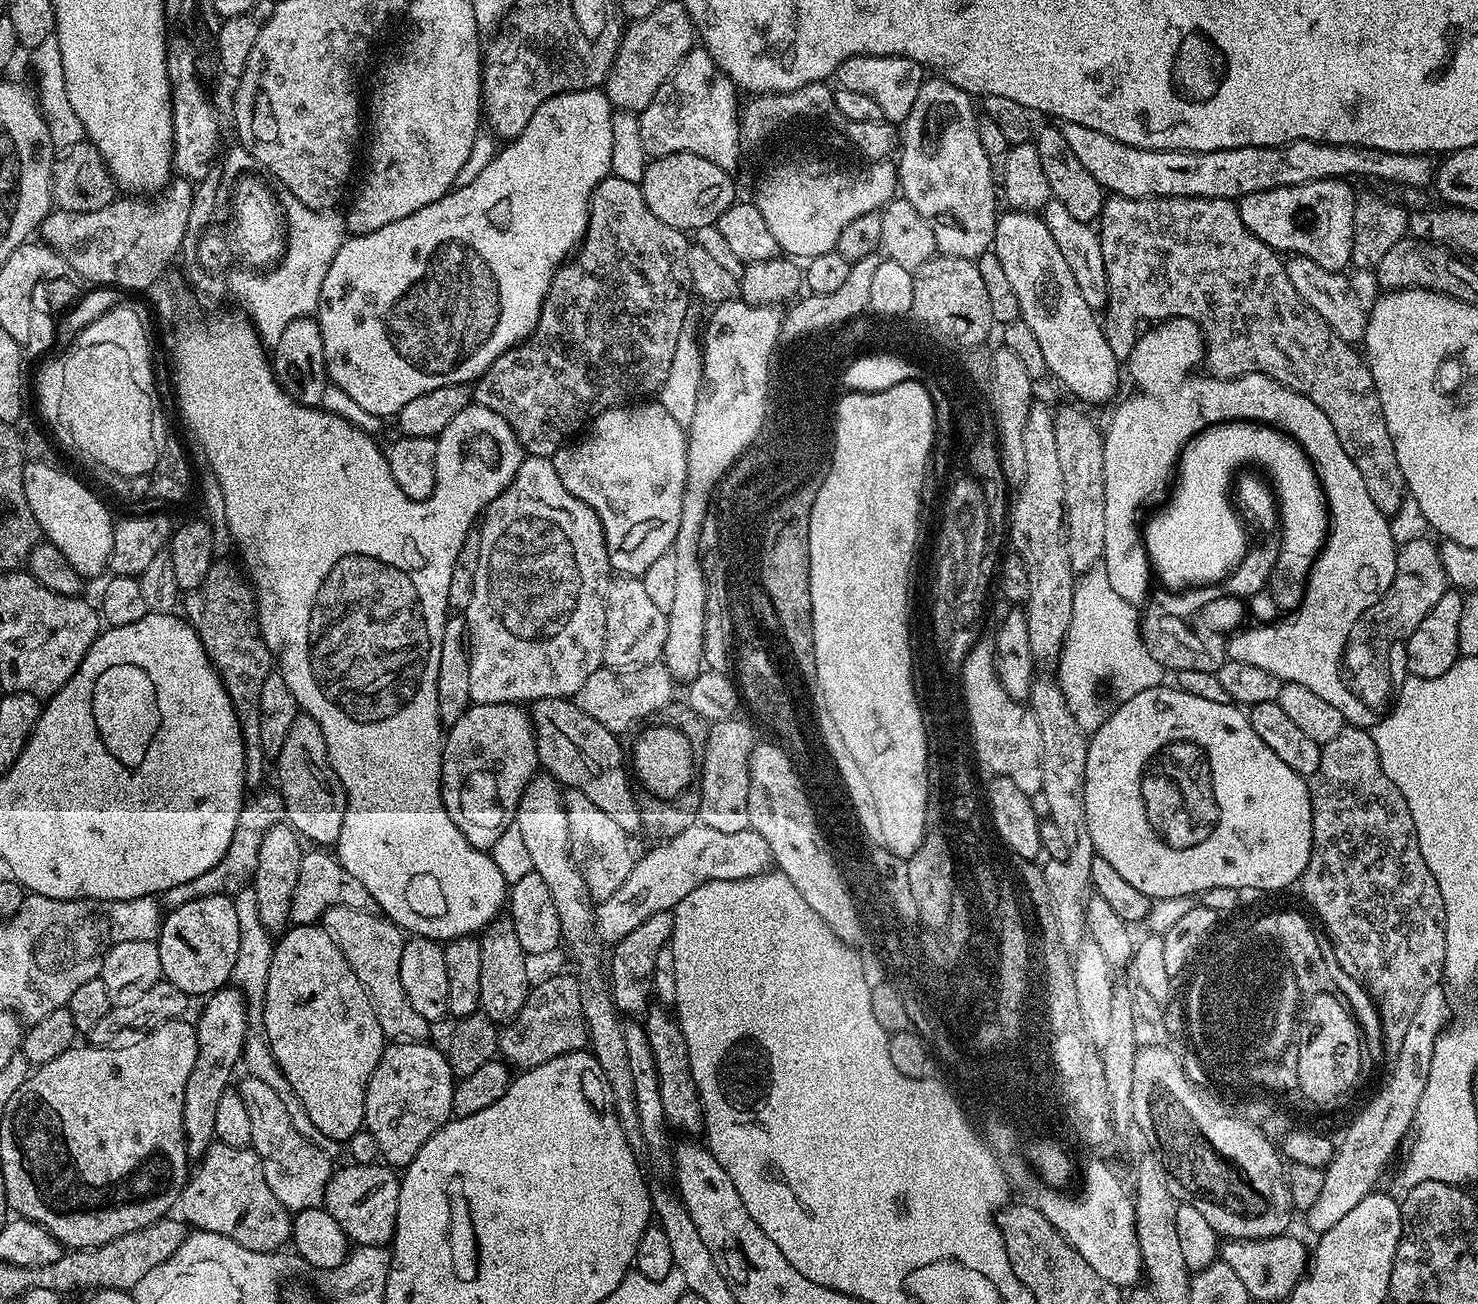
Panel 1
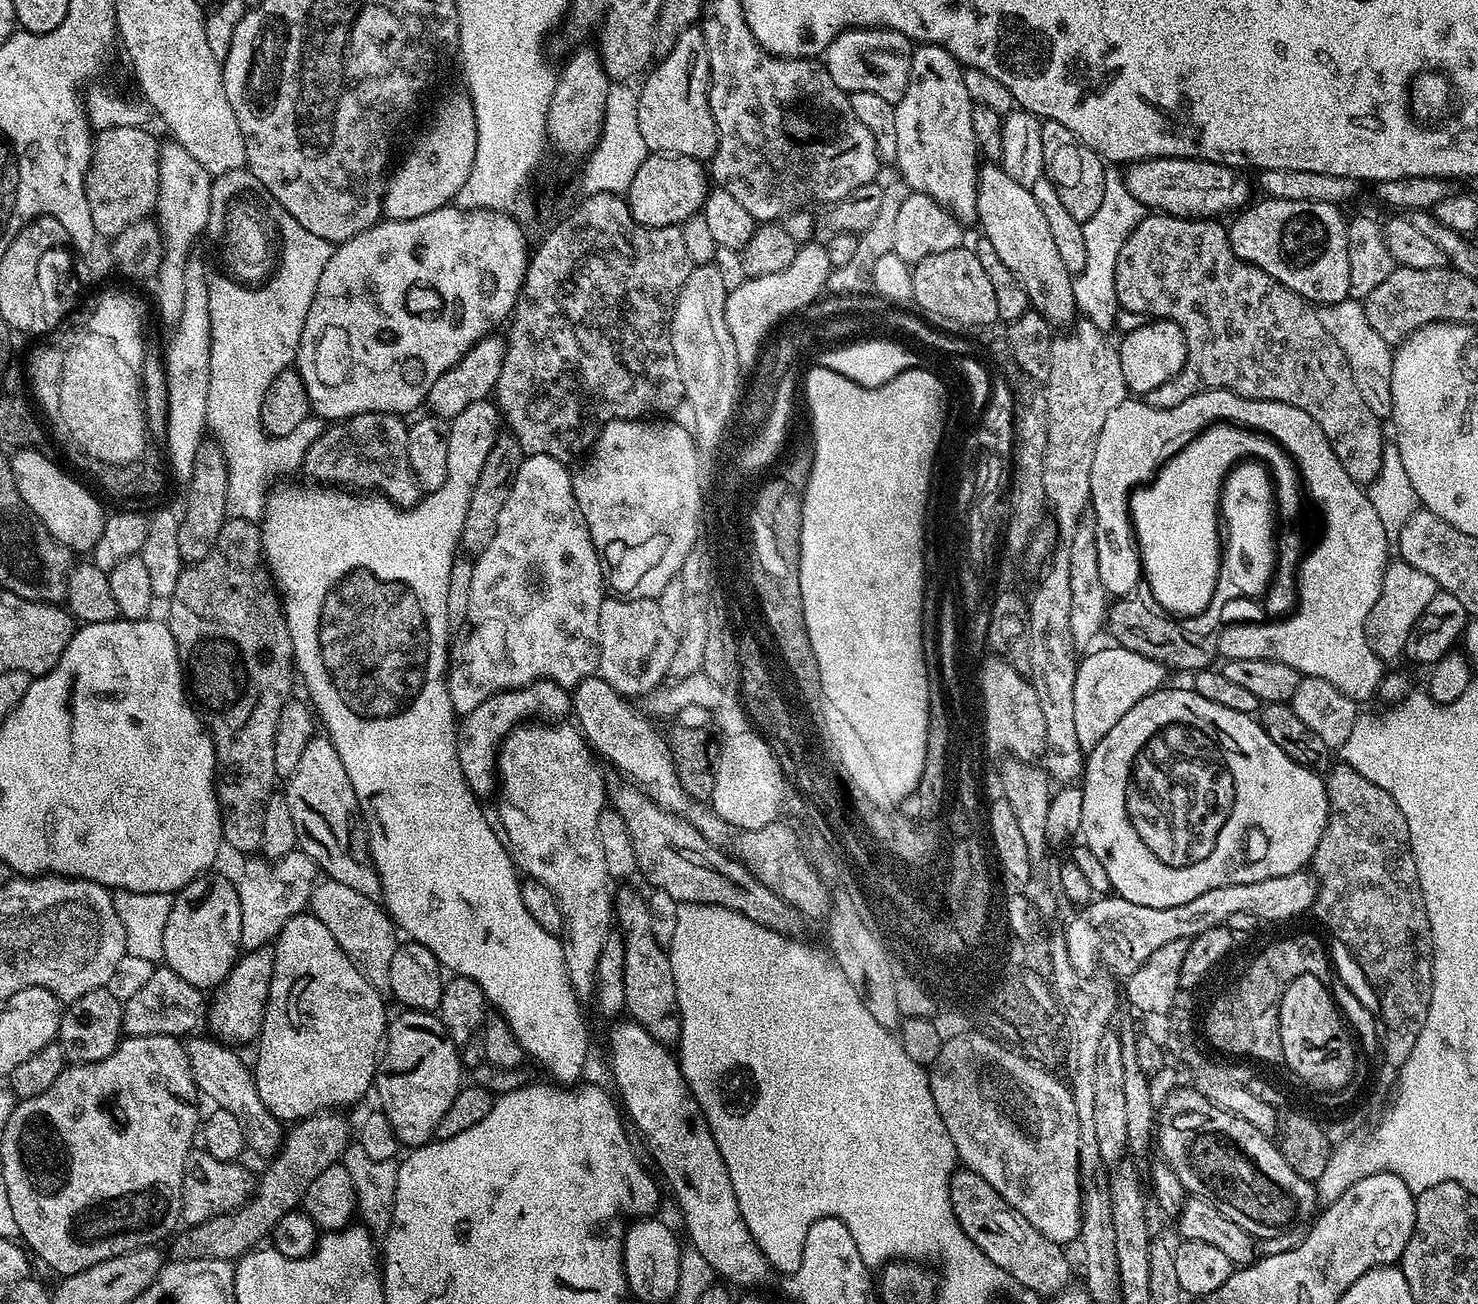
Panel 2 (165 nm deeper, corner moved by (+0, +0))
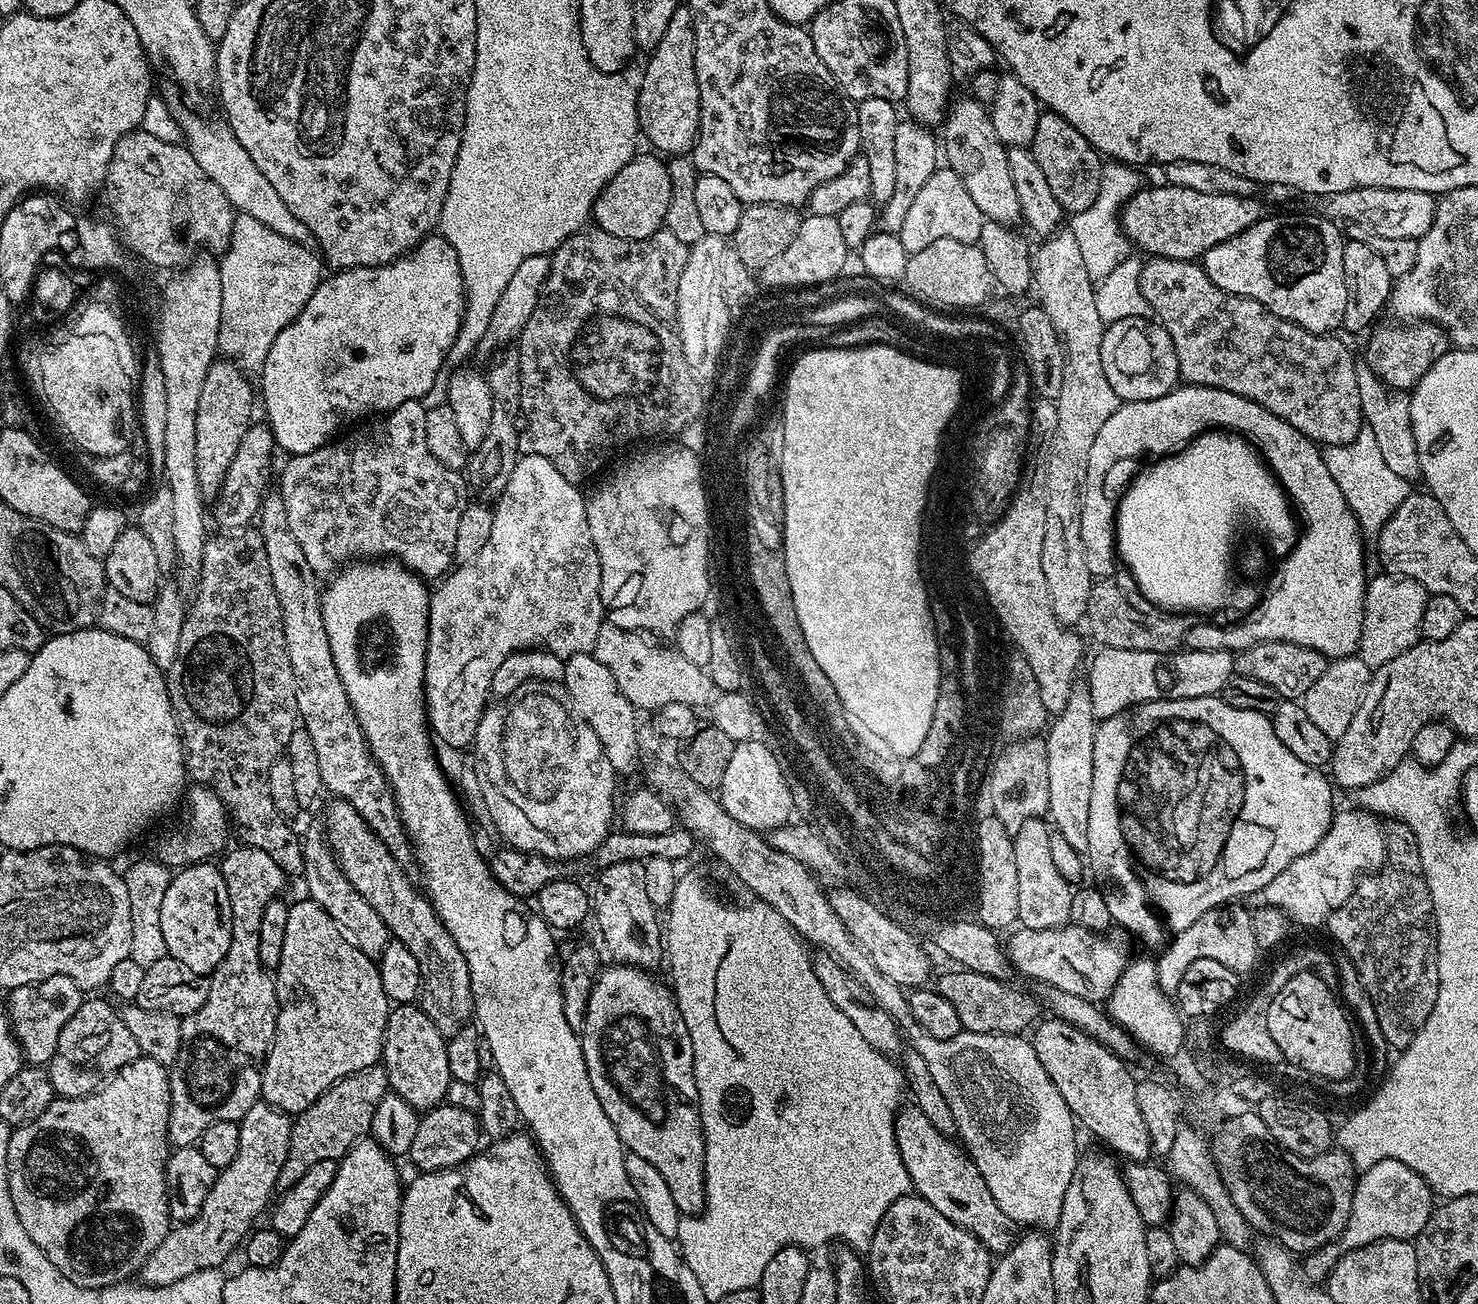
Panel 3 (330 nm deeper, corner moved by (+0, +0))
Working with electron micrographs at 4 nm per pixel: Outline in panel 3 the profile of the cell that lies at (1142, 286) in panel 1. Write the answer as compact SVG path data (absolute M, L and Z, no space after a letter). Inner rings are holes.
M1161 256L1145 259L1140 270L1140 289L1142 290L1142 298L1146 298L1146 302L1150 306L1152 316L1163 324L1164 329L1168 331L1174 342L1176 347L1176 371L1179 379L1185 385L1221 388L1222 390L1230 390L1234 394L1242 394L1242 398L1250 398L1254 402L1258 402L1258 406L1266 406L1266 410L1278 414L1278 418L1290 422L1290 426L1294 426L1294 430L1306 434L1320 446L1338 447L1357 438L1360 428L1365 425L1364 415L1362 414L1362 398L1358 394L1358 382L1356 381L1358 360L1356 361L1352 357L1351 350L1339 340L1339 335L1302 330L1302 326L1278 318L1273 312L1266 310L1266 306L1262 306L1262 302L1254 302L1254 298L1229 296L1227 292L1222 291L1218 286L1214 286L1214 282L1210 282L1203 263L1195 260L1171 260Z

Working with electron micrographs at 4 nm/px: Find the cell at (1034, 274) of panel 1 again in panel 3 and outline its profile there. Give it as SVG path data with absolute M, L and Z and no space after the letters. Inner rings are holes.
M964 94L961 100L953 99L948 106L948 115L942 125L942 156L947 167L962 178L966 191L978 210L982 210L985 220L993 220L998 224L1016 226L1021 223L1018 193L1014 191L1014 182L1010 179L1008 149L998 138L994 130L989 109Z

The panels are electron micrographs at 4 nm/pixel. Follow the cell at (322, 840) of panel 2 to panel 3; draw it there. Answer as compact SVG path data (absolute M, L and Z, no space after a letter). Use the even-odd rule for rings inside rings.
M333 799L331 803L332 805L324 812L322 827L325 836L328 837L328 846L336 857L336 864L342 870L342 874L346 874L354 890L358 890L358 894L362 894L362 898L366 898L366 902L374 906L374 914L378 914L378 918L386 922L389 937L402 942L402 946L406 946L406 950L414 954L422 985L418 1007L430 1018L430 1022L434 1022L434 1026L438 1026L443 1036L451 1038L458 1035L474 1016L470 966L466 966L466 958L462 958L462 950L458 950L458 942L450 938L450 930L446 930L446 926L438 918L432 901L427 895L422 894L421 889L419 892L408 881L408 876L404 873L407 872L405 865L400 864L394 858L394 854L390 854L390 850L386 850L384 843L372 833L370 826L362 822L362 814L358 814L358 810L354 810L354 806L350 806L350 802L345 800Z

